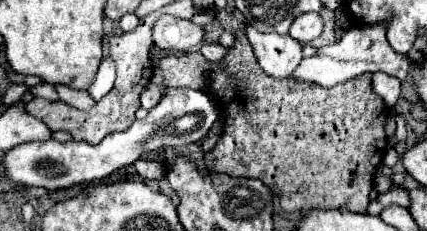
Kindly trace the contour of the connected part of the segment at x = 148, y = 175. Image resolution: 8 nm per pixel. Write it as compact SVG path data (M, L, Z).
M138 159L138 161L134 163L134 167L136 167L136 171L138 171L138 175L140 175L142 179L156 179L156 181L160 181L160 179L166 175L166 169L164 169L164 165L162 165L160 161Z

